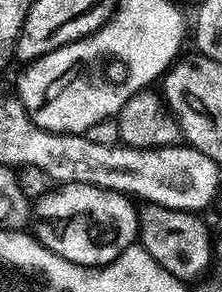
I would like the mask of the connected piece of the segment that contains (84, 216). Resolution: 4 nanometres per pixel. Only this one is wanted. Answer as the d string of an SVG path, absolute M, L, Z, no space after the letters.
M82 182L57 184L35 198L30 213L34 218L30 229L36 240L54 251L54 255L62 255L62 259L79 265L108 265L122 251L137 244L140 232L137 206L132 206L120 191Z

